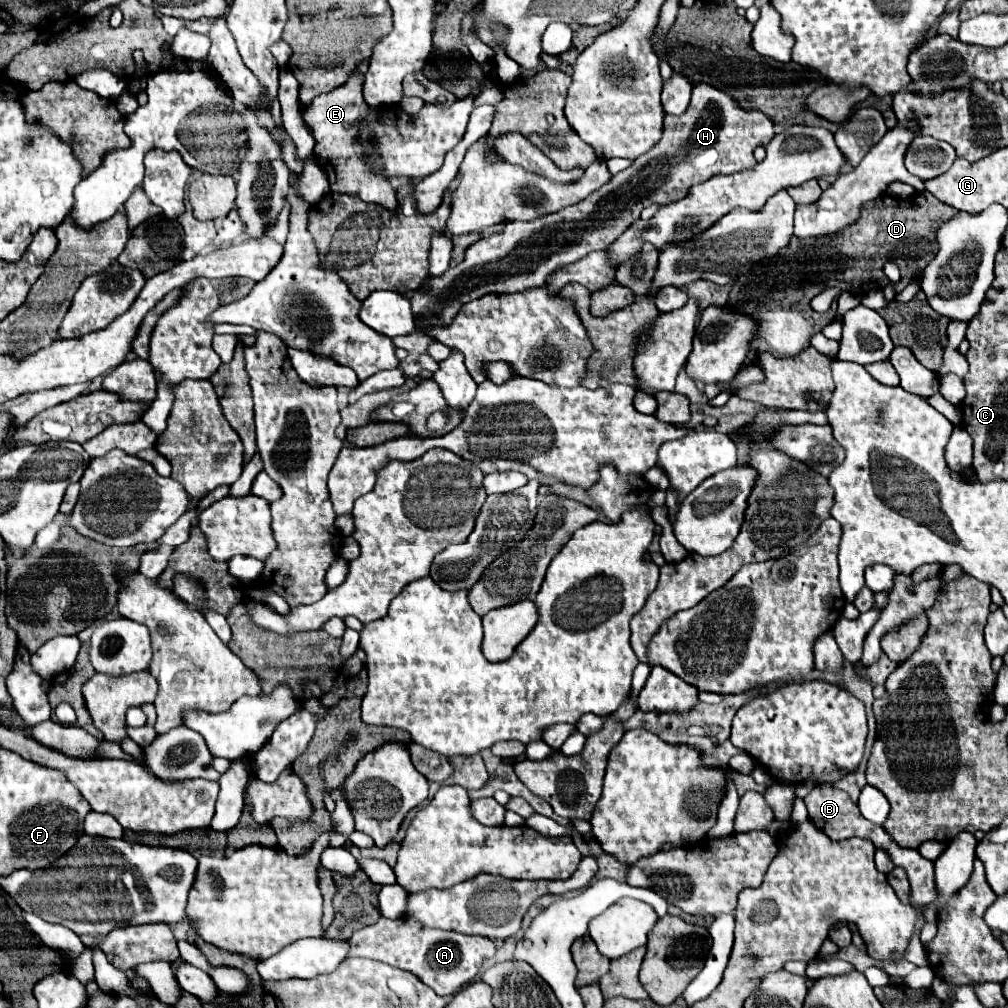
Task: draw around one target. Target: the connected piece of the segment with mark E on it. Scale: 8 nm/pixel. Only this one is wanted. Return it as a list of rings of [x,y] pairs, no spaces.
[[[357,73],[349,75],[349,79],[341,87],[313,99],[313,103],[303,113],[303,121],[311,129],[311,135],[315,139],[313,153],[317,157],[317,163],[325,171],[333,191],[355,195],[363,201],[379,203],[395,211],[397,209],[395,189],[387,179],[381,179],[381,175],[373,175],[373,171],[365,167],[365,159],[361,159],[361,147],[357,147],[357,131],[361,127],[361,119],[365,119],[365,115],[369,115],[371,111],[363,99],[361,87],[363,79]]]

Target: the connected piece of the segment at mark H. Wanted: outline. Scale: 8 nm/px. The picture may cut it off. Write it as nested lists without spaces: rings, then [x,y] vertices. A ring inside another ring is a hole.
[[[699,83],[693,87],[691,103],[683,115],[665,115],[661,141],[653,149],[649,149],[649,153],[637,157],[625,171],[617,173],[609,183],[593,191],[581,203],[573,207],[565,207],[557,213],[539,217],[535,221],[509,221],[501,233],[493,233],[489,237],[481,237],[479,241],[475,241],[465,251],[465,259],[457,267],[451,267],[441,277],[425,279],[429,287],[425,289],[425,283],[423,283],[423,289],[411,295],[413,315],[423,317],[427,321],[425,323],[427,327],[441,327],[441,325],[449,325],[453,317],[457,315],[457,311],[473,299],[479,299],[489,293],[515,293],[515,291],[525,291],[529,287],[541,287],[545,285],[547,277],[553,271],[557,271],[557,267],[571,265],[583,259],[591,251],[607,249],[631,223],[639,219],[639,213],[645,207],[653,203],[667,205],[667,203],[679,201],[687,195],[689,187],[703,183],[717,173],[729,175],[741,169],[755,167],[757,161],[753,157],[753,149],[759,145],[767,145],[773,139],[773,135],[775,135],[773,123],[767,115],[763,115],[761,111],[745,111],[723,91],[711,85]]]

